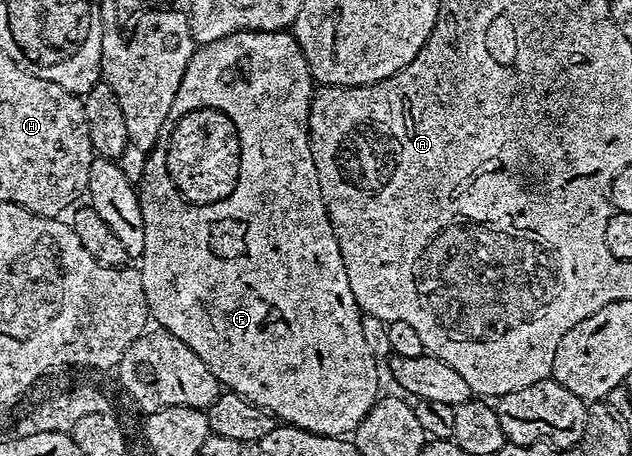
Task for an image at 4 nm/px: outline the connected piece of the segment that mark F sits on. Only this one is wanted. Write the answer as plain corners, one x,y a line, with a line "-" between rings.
240,30
222,42
205,44
200,49
190,58
177,93
176,109
185,111
176,115
177,123
175,118
164,143
165,151
157,148
148,155
144,182
139,186
143,224
147,232
145,257
140,259
139,273
152,321
158,322
161,325
158,327
164,333
183,340
183,344
187,344
187,348
191,348
191,352
195,352
195,356
199,356
199,360
203,360
203,364
215,372
226,391
268,410
282,423
332,438
352,435
379,400
379,362
371,356
363,341
363,315
351,292
347,268
339,252
339,240
333,231
333,221
329,218
323,192
319,188
319,172
313,159
313,144
309,139
309,110
313,107
315,97
315,79
309,70
309,61
292,33
283,30

